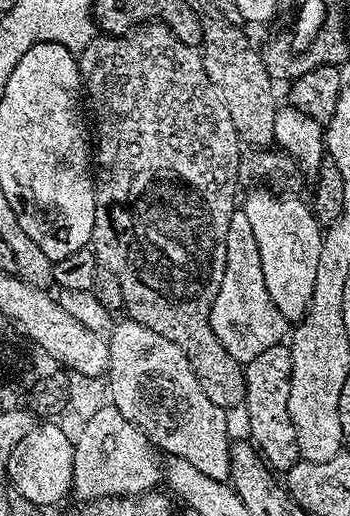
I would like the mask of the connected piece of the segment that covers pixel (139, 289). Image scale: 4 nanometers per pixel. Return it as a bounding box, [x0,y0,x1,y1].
[78,19,244,411]

